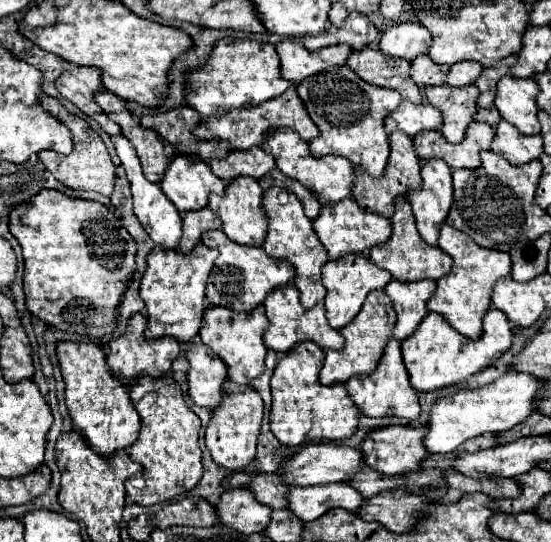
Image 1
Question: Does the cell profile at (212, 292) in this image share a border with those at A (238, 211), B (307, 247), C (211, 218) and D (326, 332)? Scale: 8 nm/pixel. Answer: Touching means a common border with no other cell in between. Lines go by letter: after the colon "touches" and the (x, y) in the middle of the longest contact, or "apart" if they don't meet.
A: touches (237, 241)
B: touches (281, 259)
C: touches (208, 230)
D: touches (276, 288)

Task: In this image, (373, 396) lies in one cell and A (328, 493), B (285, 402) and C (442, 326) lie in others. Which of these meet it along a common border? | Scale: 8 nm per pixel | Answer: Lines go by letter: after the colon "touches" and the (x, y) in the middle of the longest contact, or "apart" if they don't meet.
A: apart
B: touches (352, 399)
C: touches (406, 369)

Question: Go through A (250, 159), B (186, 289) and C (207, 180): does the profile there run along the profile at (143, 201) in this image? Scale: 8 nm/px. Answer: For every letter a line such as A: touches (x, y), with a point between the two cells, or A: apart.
A: apart
B: touches (164, 247)
C: touches (169, 200)

